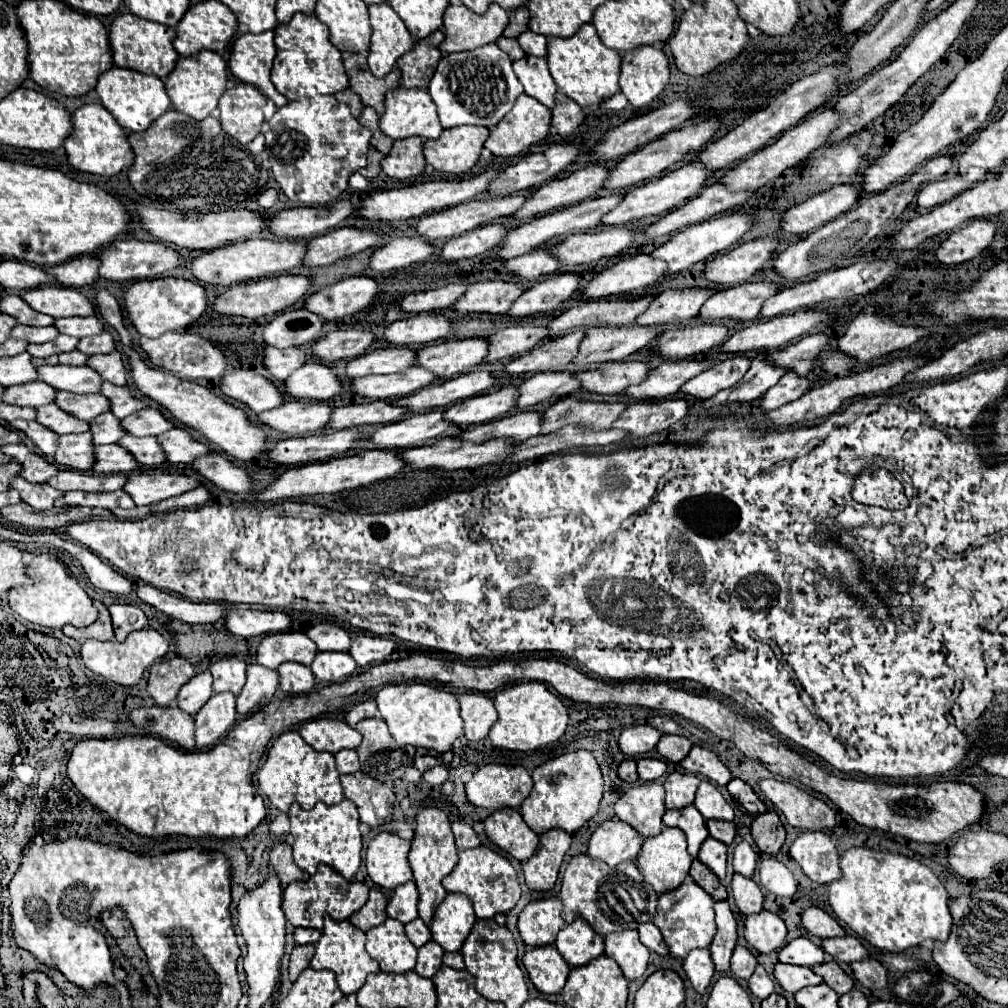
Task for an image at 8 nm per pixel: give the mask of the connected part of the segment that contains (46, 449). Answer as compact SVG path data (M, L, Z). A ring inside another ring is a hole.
M14 420L14 422L10 422L10 428L24 432L24 434L32 440L32 444L34 444L36 448L40 448L40 452L42 452L44 456L52 456L52 454L54 454L54 448L56 448L56 444L58 444L58 436L56 436L54 432L50 432L48 428L44 428L42 424L36 424L34 420L32 420L32 422Z

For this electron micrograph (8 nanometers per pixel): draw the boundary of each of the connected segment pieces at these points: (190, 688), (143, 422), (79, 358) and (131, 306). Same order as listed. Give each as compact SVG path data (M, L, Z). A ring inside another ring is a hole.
M204 670L182 686L182 690L176 696L176 704L184 712L194 716L208 702L210 696L212 696L212 676L210 670Z
M142 408L142 412L134 412L134 416L126 416L120 424L132 436L158 436L174 428L172 422L168 422L162 416L162 412L154 408Z
M74 350L74 352L50 356L50 358L34 358L34 366L42 366L42 364L70 364L70 366L84 366L86 360L88 360L86 354Z
M182 278L138 280L124 292L124 308L132 328L140 336L156 338L168 330L182 332L186 326L196 322L206 310L206 292L194 280L182 280Z

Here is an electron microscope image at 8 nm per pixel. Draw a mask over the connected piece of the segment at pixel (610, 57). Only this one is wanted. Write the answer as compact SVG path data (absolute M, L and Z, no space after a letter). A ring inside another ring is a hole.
M584 24L572 38L550 38L548 42L548 68L560 92L572 98L576 104L594 106L614 96L620 76L620 54L606 48L592 24Z

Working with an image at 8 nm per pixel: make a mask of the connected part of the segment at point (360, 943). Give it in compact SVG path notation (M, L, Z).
M328 916L324 920L322 938L316 944L316 954L310 960L310 968L314 968L314 970L332 970L336 974L338 988L344 994L358 992L364 986L368 974L378 974L380 972L378 962L374 958L370 958L370 954L364 950L364 932L358 930L356 926L352 926L348 920L334 922Z

